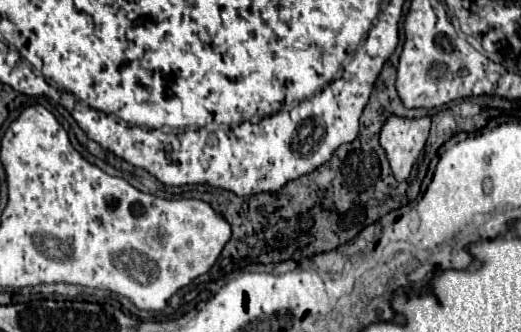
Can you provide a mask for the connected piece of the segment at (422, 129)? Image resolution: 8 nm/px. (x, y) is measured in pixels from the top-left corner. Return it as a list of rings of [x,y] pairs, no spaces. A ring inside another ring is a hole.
[[[391,115],[381,129],[381,145],[387,151],[393,175],[405,181],[425,147],[431,119],[401,119]]]

